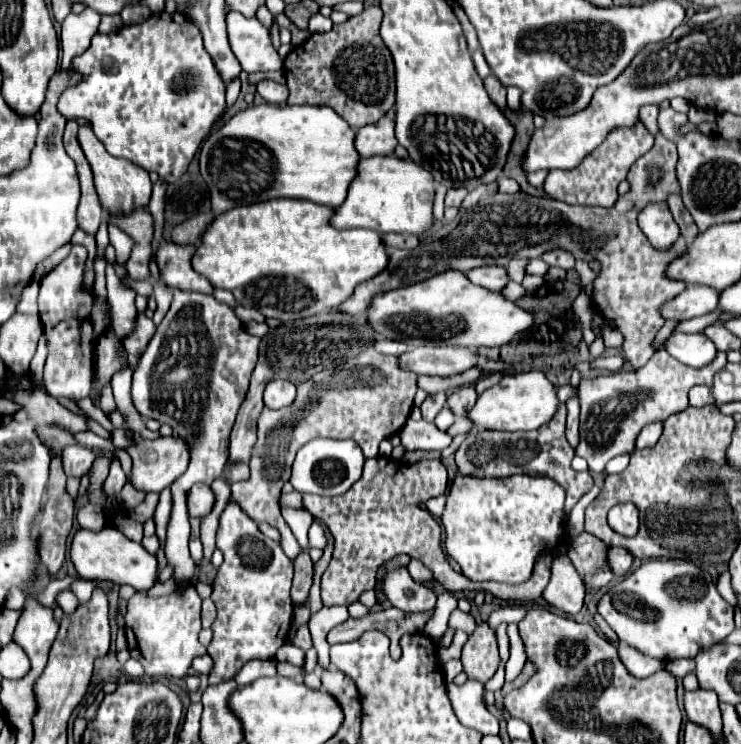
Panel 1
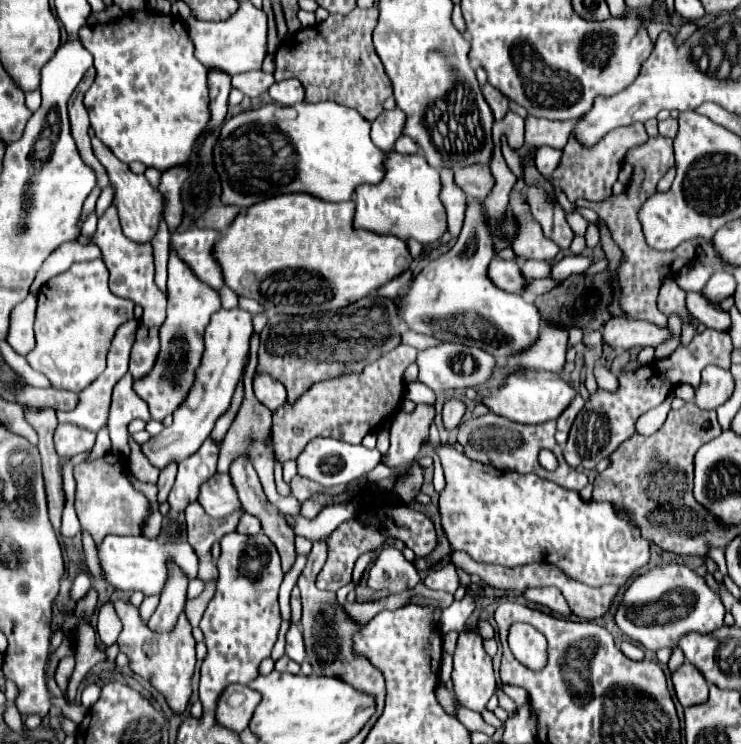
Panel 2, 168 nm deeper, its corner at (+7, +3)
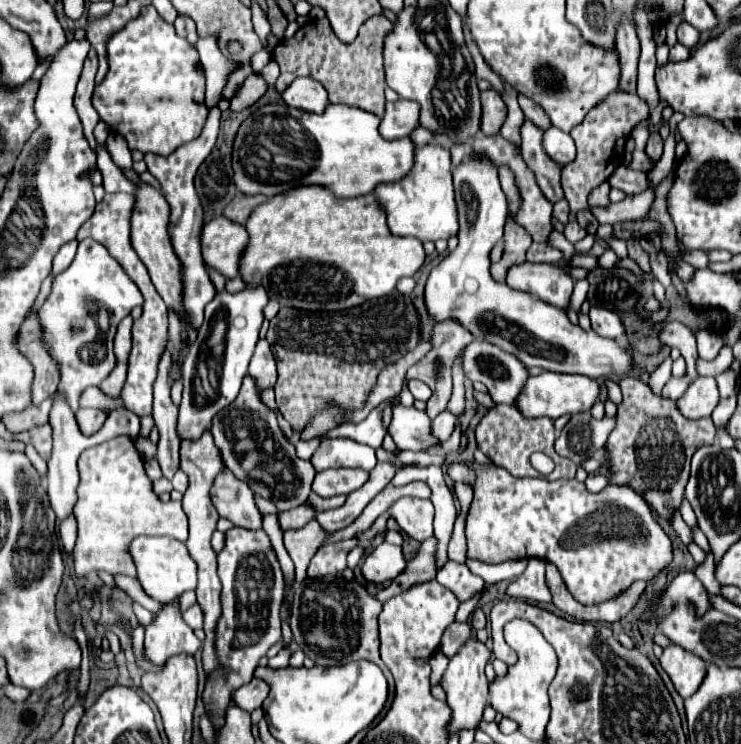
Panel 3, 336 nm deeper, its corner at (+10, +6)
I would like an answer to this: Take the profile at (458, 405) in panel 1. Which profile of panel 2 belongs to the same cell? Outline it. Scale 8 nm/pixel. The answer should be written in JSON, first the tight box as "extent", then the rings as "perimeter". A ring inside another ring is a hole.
{"extent":[442,397,466,429],"perimeter":[[[456,397],[448,399],[448,401],[444,403],[444,409],[442,409],[442,419],[444,419],[446,429],[458,427],[458,423],[460,423],[462,417],[464,417],[464,413],[466,413],[464,401],[460,401],[460,399],[456,399]]]}

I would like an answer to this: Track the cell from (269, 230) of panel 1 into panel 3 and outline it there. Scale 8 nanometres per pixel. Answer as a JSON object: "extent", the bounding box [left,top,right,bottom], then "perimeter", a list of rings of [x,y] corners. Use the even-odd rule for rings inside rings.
{"extent":[241,186,425,310],"perimeter":[[[299,186],[257,206],[245,226],[251,242],[241,258],[241,278],[245,284],[263,284],[269,298],[279,300],[281,306],[301,310],[353,308],[367,300],[387,296],[395,290],[399,278],[413,276],[425,262],[423,242],[411,236],[393,236],[387,226],[387,214],[373,194],[335,198],[325,186]]]}

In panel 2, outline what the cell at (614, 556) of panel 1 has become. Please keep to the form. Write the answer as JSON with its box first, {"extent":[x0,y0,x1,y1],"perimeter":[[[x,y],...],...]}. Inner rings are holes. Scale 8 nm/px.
{"extent":[438,445,650,587],"perimeter":[[[440,445],[438,457],[444,469],[446,487],[440,491],[438,509],[442,529],[454,551],[466,551],[478,563],[492,563],[504,567],[518,567],[526,563],[550,563],[570,575],[570,579],[600,587],[606,583],[622,587],[630,575],[642,569],[650,559],[650,545],[640,539],[638,529],[614,513],[610,503],[582,501],[578,491],[568,491],[534,473],[522,475],[516,471],[498,471],[490,465],[476,463],[456,451],[452,445]]]}

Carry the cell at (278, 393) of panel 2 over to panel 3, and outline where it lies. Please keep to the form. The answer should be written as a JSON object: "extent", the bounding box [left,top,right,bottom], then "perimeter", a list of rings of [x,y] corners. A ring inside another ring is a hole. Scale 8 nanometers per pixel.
{"extent":[249,338,277,390],"perimeter":[[[261,338],[255,346],[255,354],[249,364],[249,374],[257,380],[257,386],[261,390],[273,386],[277,382],[277,370],[275,370],[275,358],[269,348],[269,342]]]}

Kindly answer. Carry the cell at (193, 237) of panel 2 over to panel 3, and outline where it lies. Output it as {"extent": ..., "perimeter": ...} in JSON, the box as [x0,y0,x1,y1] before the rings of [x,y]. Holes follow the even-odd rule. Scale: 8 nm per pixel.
{"extent":[201,216,249,278],"perimeter":[[[217,216],[205,222],[201,234],[203,262],[219,270],[225,278],[239,276],[239,262],[249,244],[249,234],[243,224]]]}

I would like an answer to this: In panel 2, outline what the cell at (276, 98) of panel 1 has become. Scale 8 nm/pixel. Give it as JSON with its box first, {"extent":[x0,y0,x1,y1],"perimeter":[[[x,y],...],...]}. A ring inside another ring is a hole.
{"extent":[268,79,304,105],"perimeter":[[[284,79],[274,83],[268,89],[268,95],[280,103],[280,105],[292,105],[292,103],[300,103],[304,97],[304,87],[300,85],[298,79]]]}

